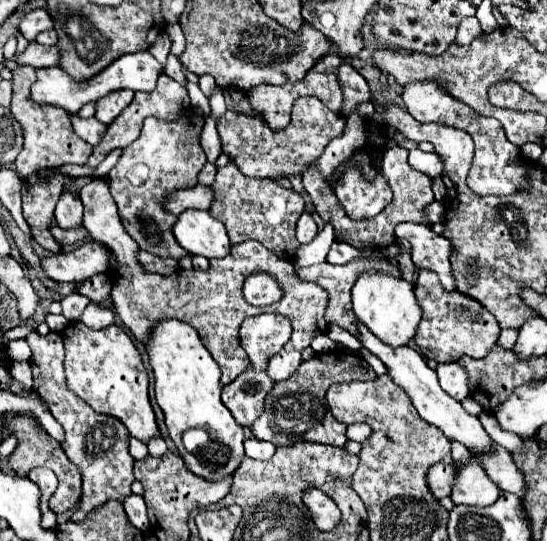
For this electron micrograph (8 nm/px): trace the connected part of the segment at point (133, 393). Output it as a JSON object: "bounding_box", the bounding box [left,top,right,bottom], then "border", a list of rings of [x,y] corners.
{"bounding_box":[61,323,159,443],"border":[[[69,323],[61,333],[65,339],[65,377],[67,387],[87,401],[97,413],[113,415],[125,423],[129,433],[149,443],[159,433],[157,417],[149,401],[149,375],[143,367],[141,353],[119,325],[93,331],[83,323]]]}

